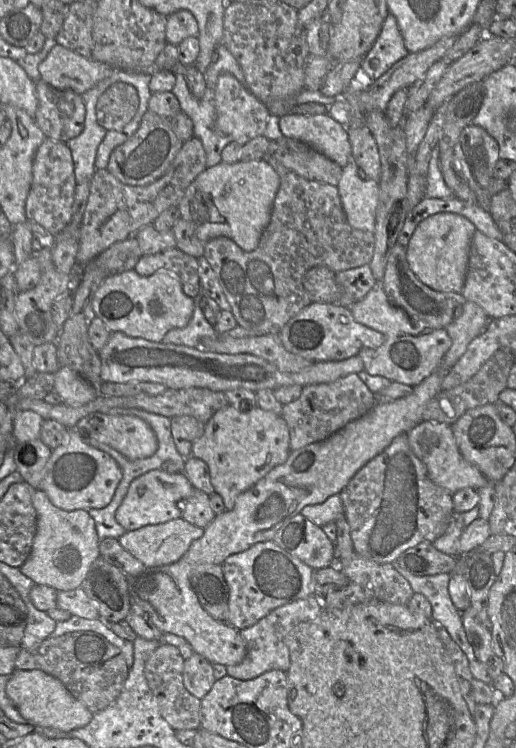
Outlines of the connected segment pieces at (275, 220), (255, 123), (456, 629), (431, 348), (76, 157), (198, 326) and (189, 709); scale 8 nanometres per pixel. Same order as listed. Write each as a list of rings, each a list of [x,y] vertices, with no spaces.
[[[273,154],[265,158],[279,175],[280,186],[270,222],[257,248],[246,252],[227,237],[213,238],[204,247],[204,258],[217,276],[237,325],[249,331],[249,336],[279,334],[292,317],[312,303],[303,285],[304,275],[309,269],[325,266],[337,273],[368,265],[375,247],[374,233],[355,229],[348,223],[337,186],[308,180],[286,168]]]
[[[223,73],[218,77],[215,88],[215,108],[216,129],[240,145],[257,136],[263,136],[271,115],[265,103],[230,73]]]
[[[397,561],[391,564],[409,582],[415,593],[424,595],[430,602],[434,623],[447,630],[452,640],[463,650],[470,662],[477,660],[463,627],[462,611],[459,611],[453,604],[448,592],[451,574],[415,576],[402,568]]]
[[[381,284],[373,287],[362,300],[351,306],[351,312],[358,323],[385,336],[380,347],[365,348],[358,353],[364,362],[364,371],[370,375],[383,376],[391,382],[415,387],[438,368],[451,347],[452,341],[445,329],[425,327],[410,318],[405,311],[390,303]]]
[[[108,76],[81,95],[86,109],[84,129],[79,136],[65,142],[72,154],[77,184],[90,183],[96,171],[97,149],[107,133],[97,121],[96,105],[100,96],[114,81],[122,79]]]
[[[195,304],[193,316],[188,325],[167,332],[162,343],[196,348],[202,338],[217,338],[218,336],[214,326],[206,320],[200,306]]]
[[[164,643],[149,655],[145,662],[144,673],[158,703],[160,714],[168,724],[174,730],[198,730],[201,727],[201,699],[192,695],[183,684],[184,661],[178,647]]]

